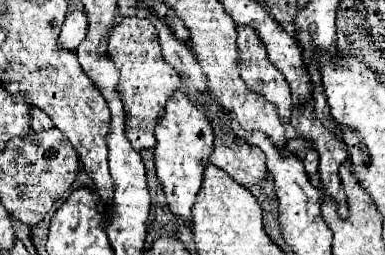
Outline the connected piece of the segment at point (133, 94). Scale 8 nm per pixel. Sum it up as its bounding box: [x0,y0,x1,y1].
[109,16,179,150]

